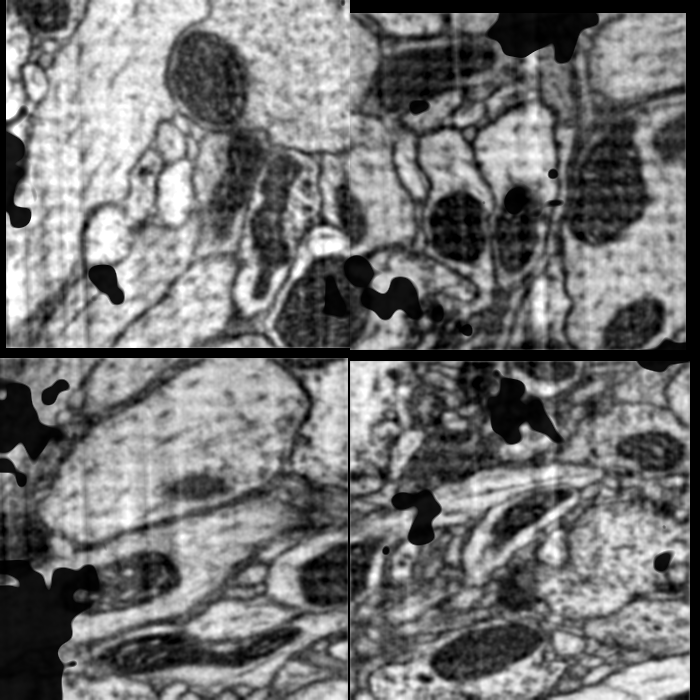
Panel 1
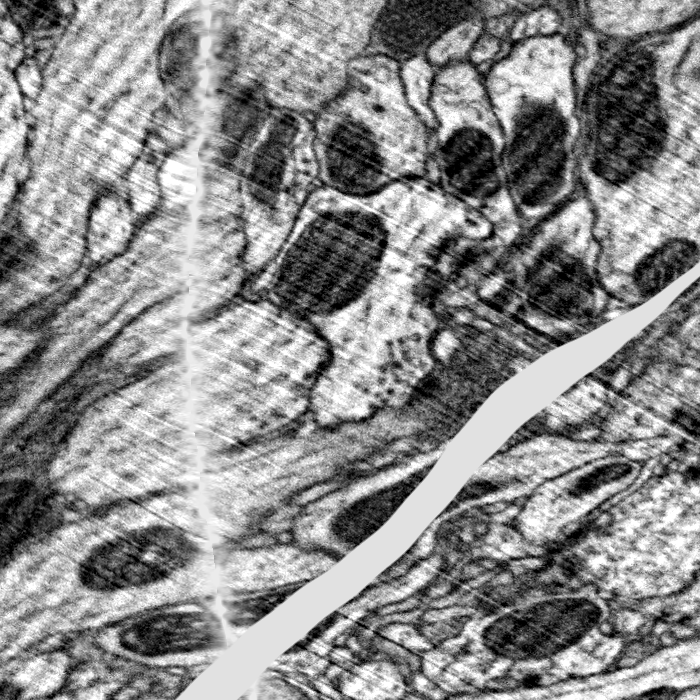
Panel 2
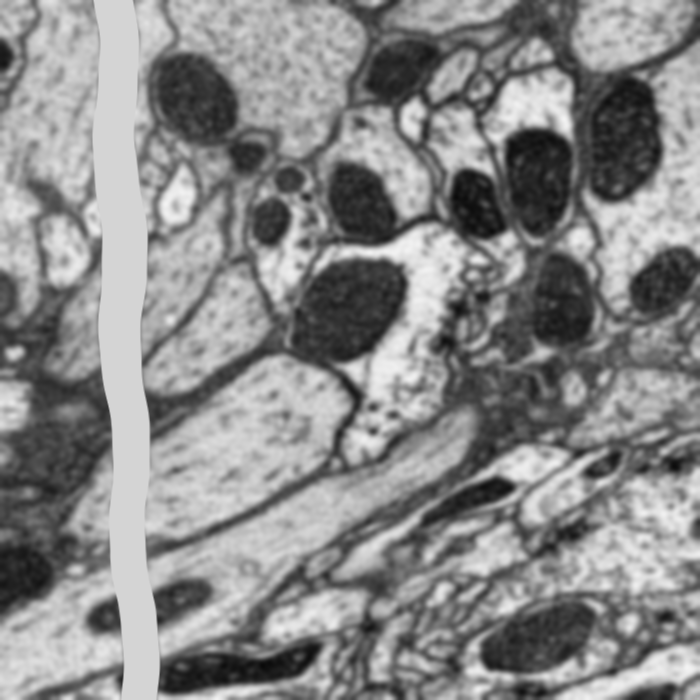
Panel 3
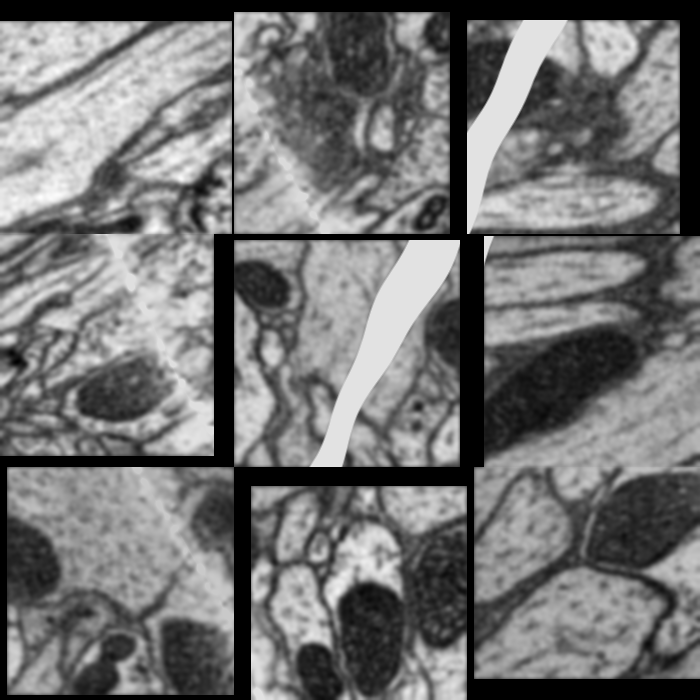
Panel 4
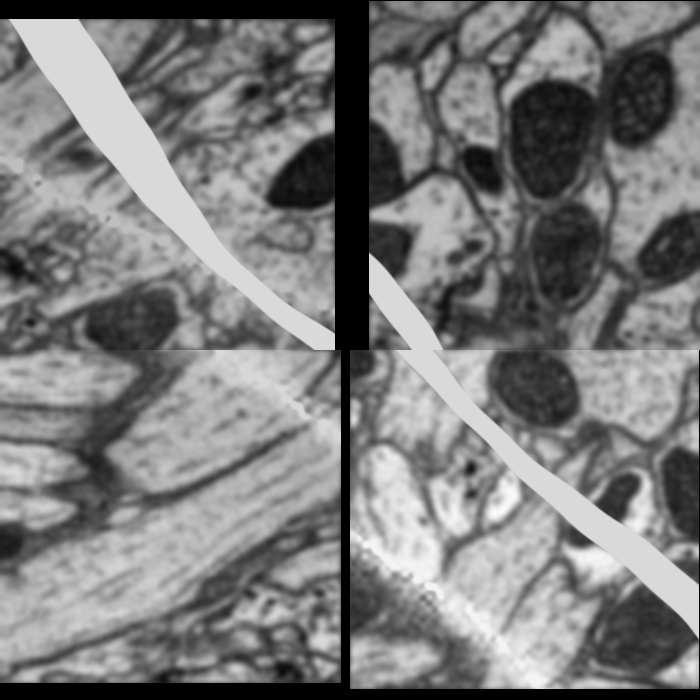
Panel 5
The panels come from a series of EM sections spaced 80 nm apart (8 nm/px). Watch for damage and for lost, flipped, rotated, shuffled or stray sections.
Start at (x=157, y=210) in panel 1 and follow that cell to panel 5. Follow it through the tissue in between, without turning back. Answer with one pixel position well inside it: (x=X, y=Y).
(x=507, y=493)

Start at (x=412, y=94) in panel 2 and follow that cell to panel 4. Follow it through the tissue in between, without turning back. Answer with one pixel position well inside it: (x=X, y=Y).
(x=257, y=585)

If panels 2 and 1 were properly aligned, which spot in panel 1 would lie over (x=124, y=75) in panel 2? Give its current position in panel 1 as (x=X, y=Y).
(x=131, y=78)

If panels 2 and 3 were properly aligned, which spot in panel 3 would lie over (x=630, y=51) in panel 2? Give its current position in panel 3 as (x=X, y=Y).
(x=626, y=83)

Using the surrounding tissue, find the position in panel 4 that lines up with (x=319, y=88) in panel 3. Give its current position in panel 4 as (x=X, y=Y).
(x=152, y=551)

